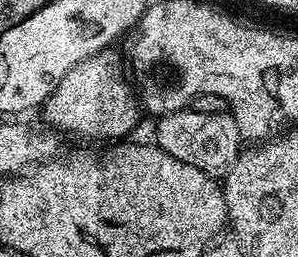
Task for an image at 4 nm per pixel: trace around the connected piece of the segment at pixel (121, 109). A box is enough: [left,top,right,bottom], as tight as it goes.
[43,55,139,138]

